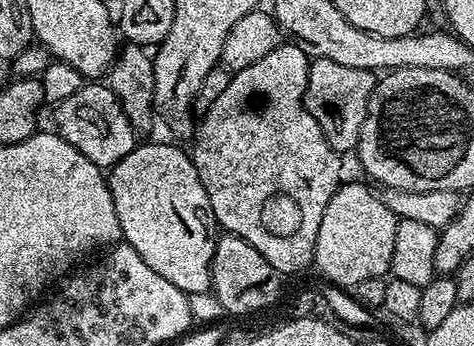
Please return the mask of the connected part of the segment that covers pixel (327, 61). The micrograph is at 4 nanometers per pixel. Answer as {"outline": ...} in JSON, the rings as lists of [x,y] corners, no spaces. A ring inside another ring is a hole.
{"outline":[[[318,56],[310,63],[305,108],[311,114],[311,118],[319,122],[323,138],[327,138],[329,145],[338,154],[352,153],[356,149],[374,83],[374,73],[355,70],[355,66],[343,66],[339,62],[331,62],[331,58],[326,56]]]}

